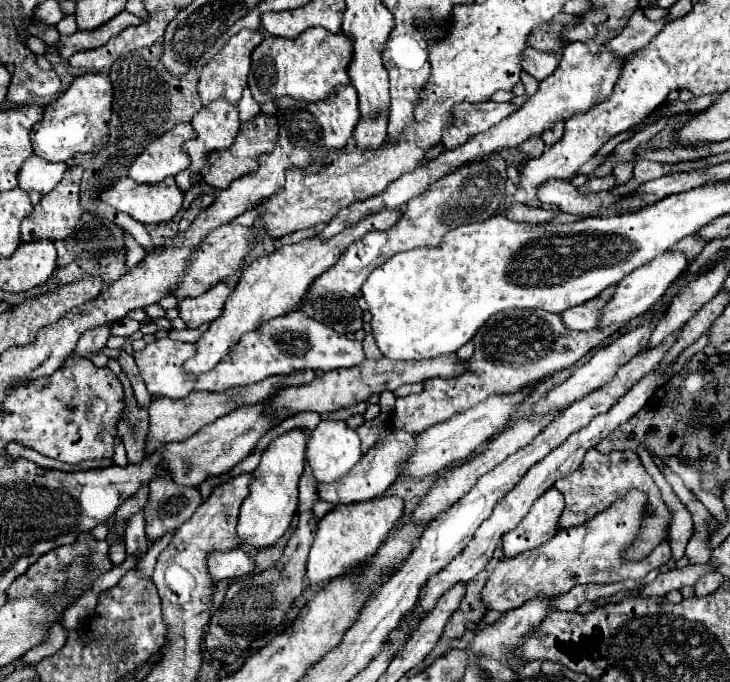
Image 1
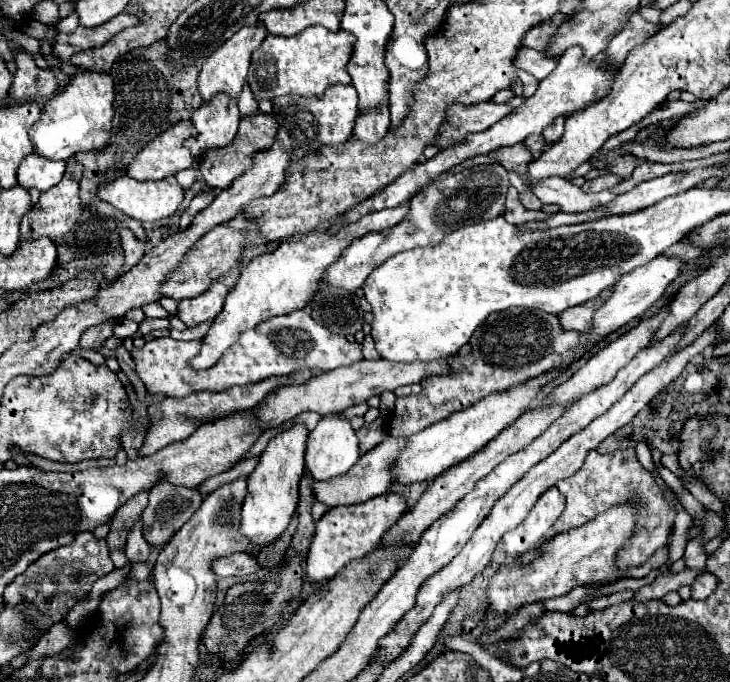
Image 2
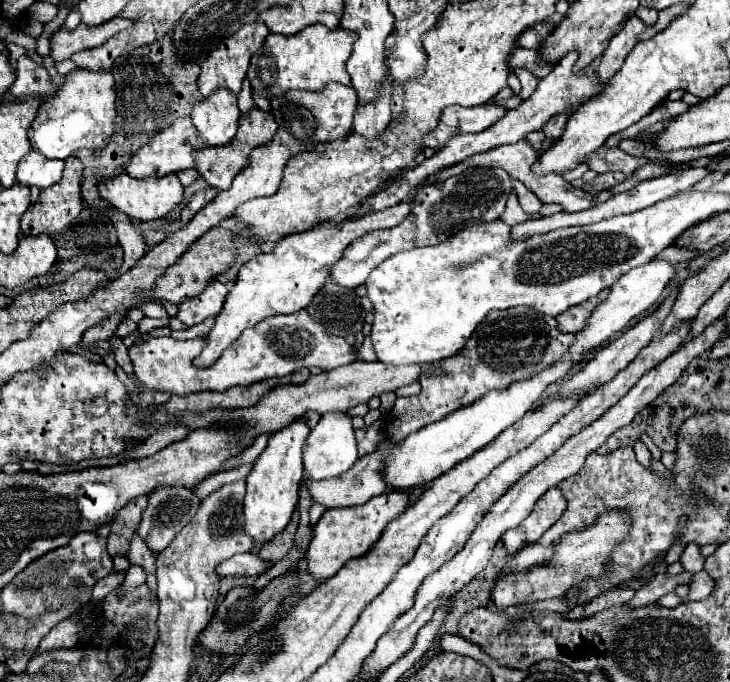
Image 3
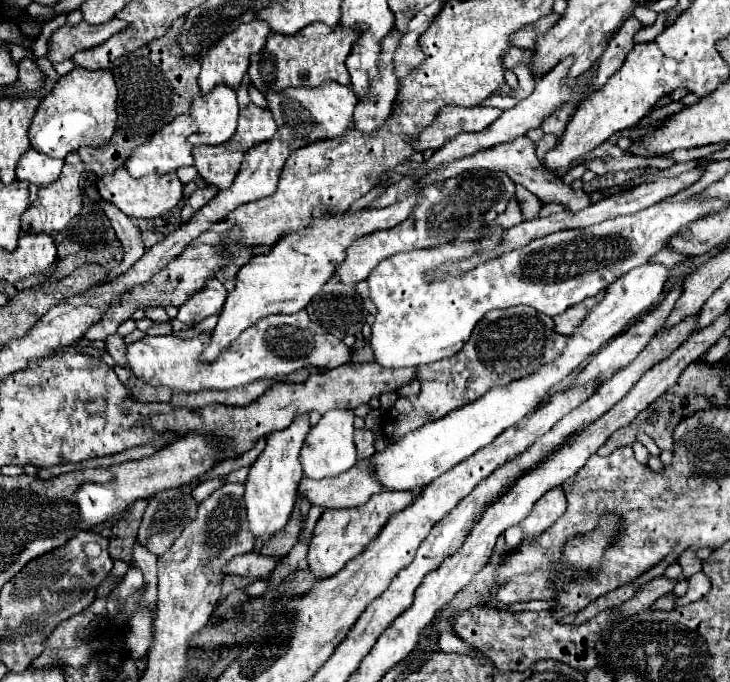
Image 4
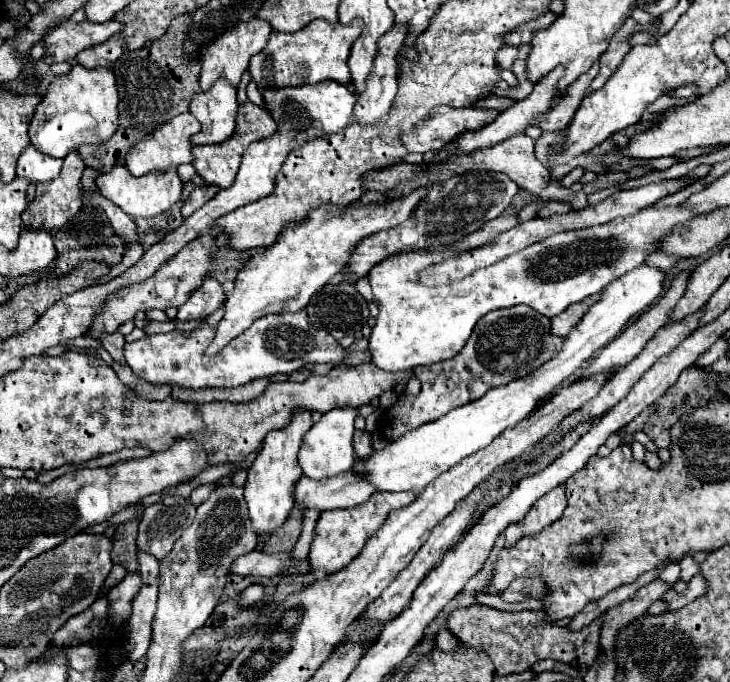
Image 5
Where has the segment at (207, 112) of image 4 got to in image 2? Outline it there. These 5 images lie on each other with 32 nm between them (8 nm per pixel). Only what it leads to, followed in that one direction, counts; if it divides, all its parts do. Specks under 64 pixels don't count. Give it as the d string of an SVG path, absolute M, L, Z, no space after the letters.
M220 92L216 100L210 100L208 104L196 108L192 124L196 126L198 134L192 140L188 140L186 146L194 156L198 156L208 148L228 146L234 140L240 124L240 112L236 100Z

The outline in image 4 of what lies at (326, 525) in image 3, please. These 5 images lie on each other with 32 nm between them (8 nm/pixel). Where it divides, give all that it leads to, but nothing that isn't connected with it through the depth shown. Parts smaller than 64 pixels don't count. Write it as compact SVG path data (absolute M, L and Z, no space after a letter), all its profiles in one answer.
M384 490L384 494L372 496L360 508L324 510L318 524L316 524L316 528L314 528L314 536L312 536L310 550L308 550L308 566L310 566L310 570L316 574L316 578L334 576L340 568L344 568L344 564L348 560L352 560L352 558L356 558L358 554L364 552L366 544L372 538L376 538L376 534L382 530L382 526L386 524L386 520L394 512L404 510L406 506L410 506L412 500L414 500L414 494Z

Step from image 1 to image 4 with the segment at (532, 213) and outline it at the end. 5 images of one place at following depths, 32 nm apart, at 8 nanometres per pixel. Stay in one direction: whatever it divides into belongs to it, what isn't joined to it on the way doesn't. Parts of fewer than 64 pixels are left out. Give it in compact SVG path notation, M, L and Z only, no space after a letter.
M512 198L510 200L510 204L508 204L508 208L506 208L506 212L502 212L496 220L492 220L490 222L490 228L492 228L492 224L500 224L500 228L512 228L512 226L516 226L516 224L520 224L524 218L522 218L522 212L520 212L520 208L518 208L518 204L516 204L516 198Z

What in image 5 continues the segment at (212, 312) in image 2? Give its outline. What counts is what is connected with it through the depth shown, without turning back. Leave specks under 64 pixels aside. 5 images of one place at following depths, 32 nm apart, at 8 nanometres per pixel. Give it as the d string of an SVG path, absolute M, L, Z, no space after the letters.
M204 278L204 284L190 292L190 298L178 308L178 320L198 320L214 314L224 300L222 284L214 278Z

